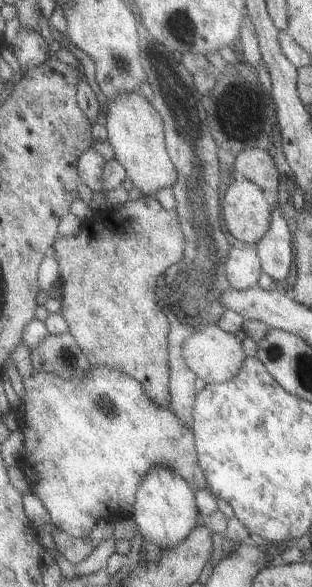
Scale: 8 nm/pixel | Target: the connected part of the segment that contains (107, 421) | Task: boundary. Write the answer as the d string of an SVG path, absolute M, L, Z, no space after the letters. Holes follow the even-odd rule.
M106 364L101 366L92 366L92 370L88 372L86 378L62 378L60 374L55 374L54 372L47 371L34 371L30 378L26 378L26 398L24 398L24 414L22 414L22 430L26 434L26 448L24 448L24 458L23 466L28 467L26 469L26 474L30 478L30 482L34 484L32 491L38 494L46 504L48 510L50 510L50 515L53 518L53 524L56 528L68 532L68 534L79 538L90 538L90 534L80 534L82 528L86 530L92 530L96 528L98 520L105 520L110 518L116 510L120 510L122 506L126 504L136 504L138 488L144 483L144 478L151 473L156 466L174 466L174 470L178 470L180 475L183 476L187 482L192 482L193 486L197 489L207 487L206 476L203 474L203 468L199 466L198 452L195 450L195 436L191 430L188 430L180 418L172 412L168 407L160 407L154 399L148 395L144 384L140 382L138 378L134 378L130 374L126 374L124 370L116 370L112 366L106 366ZM70 508L80 508L80 514L78 514L78 526L70 526Z

